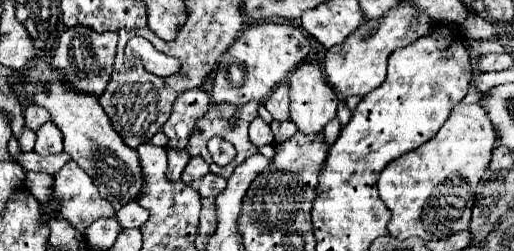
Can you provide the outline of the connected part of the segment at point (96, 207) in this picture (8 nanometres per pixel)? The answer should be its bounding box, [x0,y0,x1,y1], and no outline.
[53,161,116,235]

